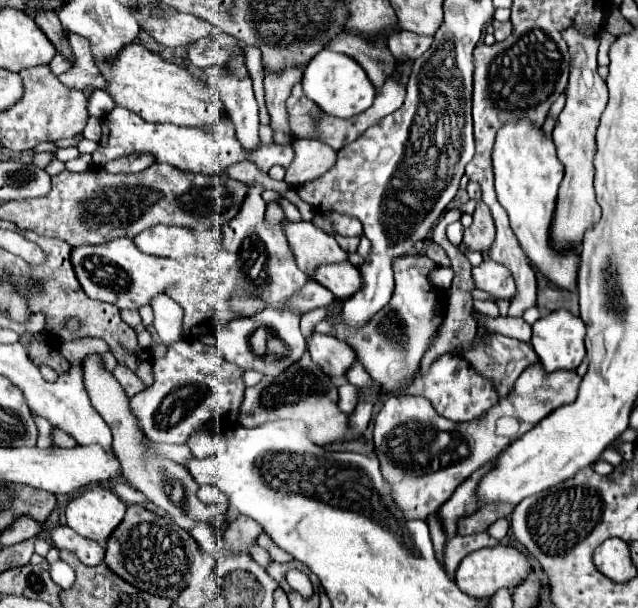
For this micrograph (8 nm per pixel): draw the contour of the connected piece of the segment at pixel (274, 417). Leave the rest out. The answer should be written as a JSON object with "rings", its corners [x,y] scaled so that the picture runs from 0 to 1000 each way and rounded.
{"rings":[[[476,584],[461,604],[451,607],[451,620],[436,623],[411,623],[404,633],[386,640],[386,653],[376,669],[373,696],[379,702],[404,702],[417,692],[439,692],[439,689],[458,689],[473,692],[483,702],[483,719],[495,725],[495,732],[527,729],[536,725],[536,709],[542,709],[542,686],[530,666],[530,643],[520,633],[517,620],[505,613],[505,607],[486,590],[486,584]]]}

